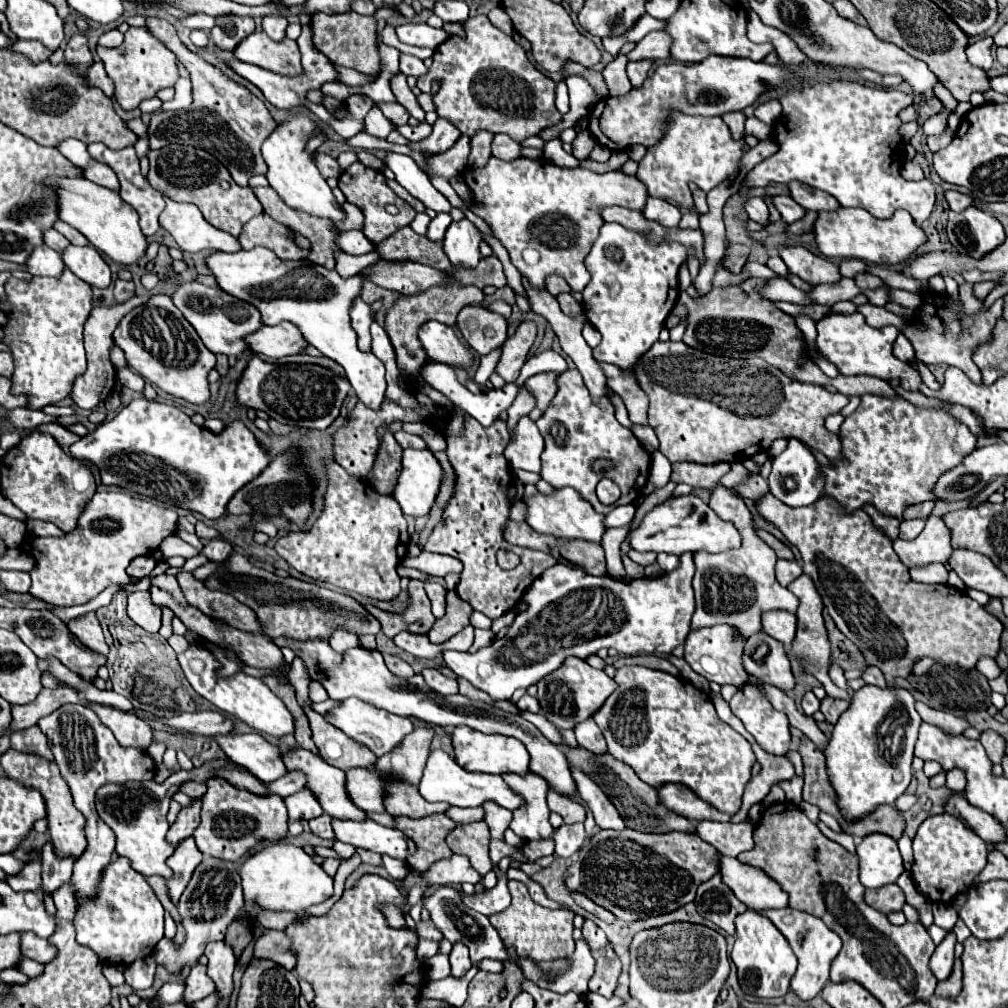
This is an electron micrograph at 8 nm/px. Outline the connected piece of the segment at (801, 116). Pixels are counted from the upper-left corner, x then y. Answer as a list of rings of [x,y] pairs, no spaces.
[[[835,80],[835,82],[815,84],[803,90],[789,92],[787,96],[781,98],[781,104],[783,104],[783,116],[781,122],[777,122],[777,126],[773,128],[775,130],[773,136],[775,142],[779,144],[779,150],[767,160],[759,162],[747,174],[745,180],[749,186],[767,186],[769,182],[787,184],[799,180],[803,184],[829,192],[841,202],[841,206],[865,208],[875,218],[891,218],[893,212],[899,208],[907,210],[917,224],[929,218],[935,202],[933,182],[931,180],[909,182],[899,174],[905,162],[905,144],[897,134],[897,128],[901,126],[897,114],[905,106],[913,104],[911,94],[903,94],[899,90],[885,90],[879,86],[865,86],[849,80]]]

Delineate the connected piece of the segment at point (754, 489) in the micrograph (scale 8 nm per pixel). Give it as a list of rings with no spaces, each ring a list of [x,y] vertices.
[[[753,472],[753,478],[747,482],[747,484],[741,484],[741,486],[735,486],[735,490],[745,496],[745,498],[751,498],[751,500],[759,500],[763,494],[769,494],[769,486],[767,486],[767,480],[763,480],[759,474]]]

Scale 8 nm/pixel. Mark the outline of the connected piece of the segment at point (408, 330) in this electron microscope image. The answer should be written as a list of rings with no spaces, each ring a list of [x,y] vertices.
[[[451,280],[445,288],[429,288],[417,296],[403,296],[401,300],[397,300],[397,304],[386,313],[384,328],[395,346],[397,366],[399,366],[401,374],[403,376],[417,374],[423,368],[423,362],[427,358],[427,354],[417,338],[417,326],[421,326],[427,320],[439,320],[439,322],[445,322],[447,326],[453,326],[461,308],[465,308],[469,304],[481,304],[481,300],[483,300],[483,292],[479,288],[461,286],[455,280]]]

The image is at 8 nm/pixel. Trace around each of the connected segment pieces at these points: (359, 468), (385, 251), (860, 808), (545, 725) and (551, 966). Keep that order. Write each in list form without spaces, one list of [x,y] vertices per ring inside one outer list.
[[[385,398],[383,402],[383,408],[381,412],[373,412],[365,406],[361,406],[361,402],[357,402],[355,410],[351,412],[351,420],[345,428],[341,428],[337,434],[335,434],[335,460],[353,476],[353,478],[359,478],[359,480],[367,480],[371,468],[373,468],[373,462],[375,462],[376,454],[379,447],[379,439],[376,433],[379,427],[387,427],[393,422],[417,422],[419,420],[419,414],[415,412],[407,412],[403,408],[399,408],[397,404],[389,402]]]
[[[409,226],[397,230],[389,238],[377,244],[383,260],[413,260],[435,266],[439,270],[451,270],[451,262],[441,250],[441,242],[429,242],[427,236],[415,234]]]
[[[865,684],[861,690],[853,692],[849,708],[839,716],[839,722],[833,728],[829,746],[825,750],[829,780],[837,792],[837,802],[847,820],[857,820],[873,812],[875,806],[879,804],[893,804],[907,790],[913,776],[913,768],[911,768],[913,748],[917,742],[921,722],[923,720],[915,710],[915,698],[905,688],[895,688],[895,686],[879,688],[873,684]]]
[[[529,712],[529,722],[535,724],[535,726],[537,726],[549,740],[553,740],[555,744],[563,744],[559,730],[557,730],[557,728],[555,728],[543,714],[533,714],[533,712]]]
[[[577,940],[577,946],[571,958],[573,958],[573,964],[567,958],[557,962],[543,962],[543,964],[535,964],[519,958],[519,966],[523,968],[525,976],[539,988],[555,990],[561,994],[573,990],[581,996],[587,996],[589,980],[595,970],[595,960],[583,940]]]

